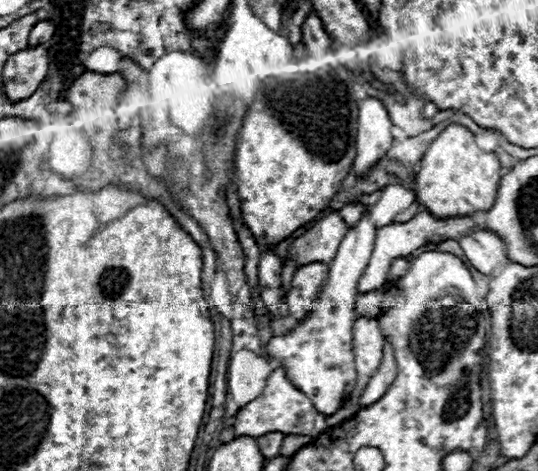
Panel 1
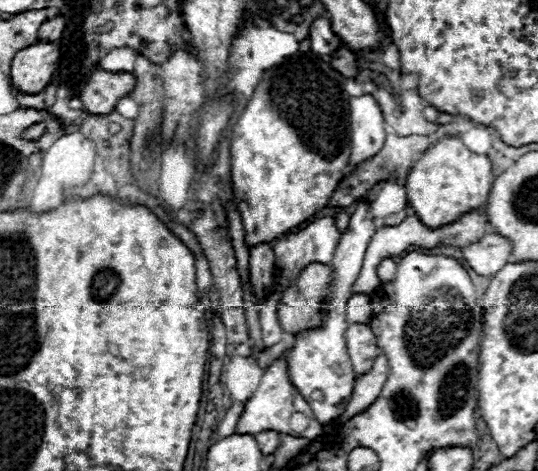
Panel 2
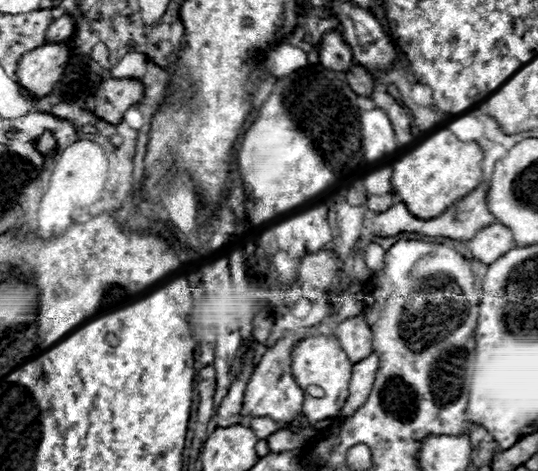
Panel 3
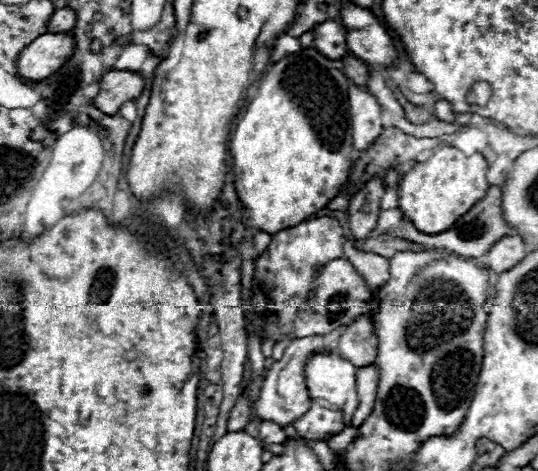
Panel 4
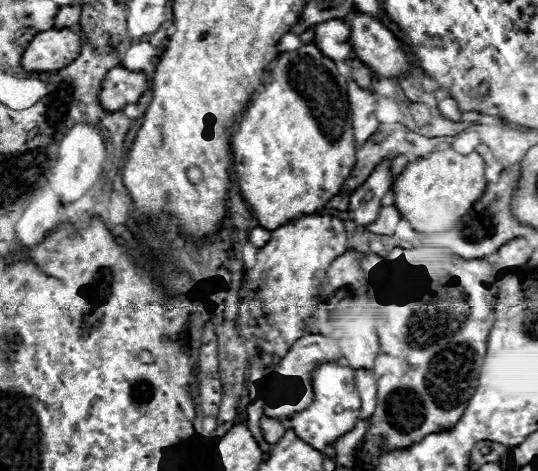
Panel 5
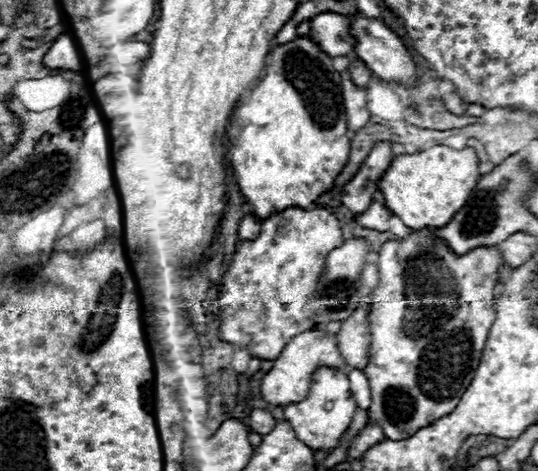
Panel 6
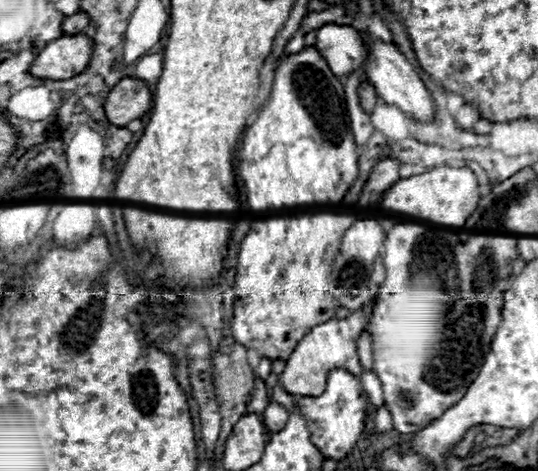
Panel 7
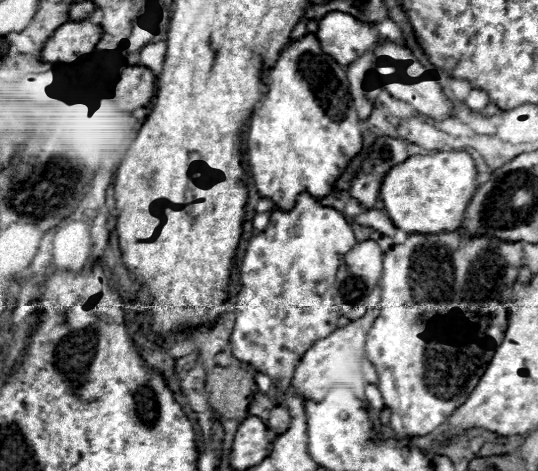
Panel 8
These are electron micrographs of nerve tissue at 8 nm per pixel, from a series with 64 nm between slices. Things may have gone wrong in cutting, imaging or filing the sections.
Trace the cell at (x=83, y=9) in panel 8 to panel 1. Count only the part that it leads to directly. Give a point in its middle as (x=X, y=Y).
(x=44, y=31)

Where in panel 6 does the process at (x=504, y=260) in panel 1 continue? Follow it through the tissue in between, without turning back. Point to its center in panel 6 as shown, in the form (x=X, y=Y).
(x=516, y=251)

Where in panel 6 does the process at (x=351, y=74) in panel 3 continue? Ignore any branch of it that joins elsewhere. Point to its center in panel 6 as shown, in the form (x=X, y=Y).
(x=360, y=74)

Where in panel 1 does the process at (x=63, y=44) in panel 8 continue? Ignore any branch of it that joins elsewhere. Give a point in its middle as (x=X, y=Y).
(x=26, y=70)

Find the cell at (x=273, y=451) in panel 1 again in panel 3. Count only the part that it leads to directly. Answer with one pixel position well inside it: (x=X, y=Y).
(x=263, y=427)

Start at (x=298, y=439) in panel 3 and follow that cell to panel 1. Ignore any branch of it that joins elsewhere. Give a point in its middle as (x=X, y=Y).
(x=273, y=469)

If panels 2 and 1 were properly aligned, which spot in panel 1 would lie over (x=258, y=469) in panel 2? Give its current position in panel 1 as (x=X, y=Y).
(x=264, y=468)

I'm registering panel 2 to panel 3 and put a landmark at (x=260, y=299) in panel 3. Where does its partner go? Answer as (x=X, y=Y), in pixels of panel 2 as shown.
(x=268, y=311)

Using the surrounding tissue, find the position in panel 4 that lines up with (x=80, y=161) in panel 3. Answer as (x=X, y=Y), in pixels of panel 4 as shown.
(x=73, y=150)

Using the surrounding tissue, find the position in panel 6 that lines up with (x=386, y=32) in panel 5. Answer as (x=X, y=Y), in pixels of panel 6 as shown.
(x=382, y=27)

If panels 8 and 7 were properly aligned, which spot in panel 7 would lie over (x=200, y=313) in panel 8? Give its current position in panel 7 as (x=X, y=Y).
(x=201, y=303)

